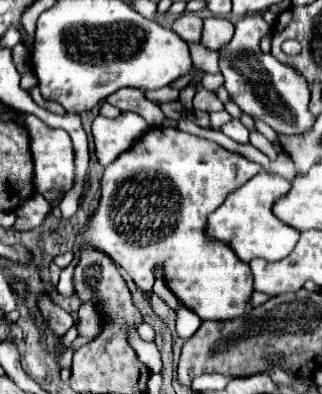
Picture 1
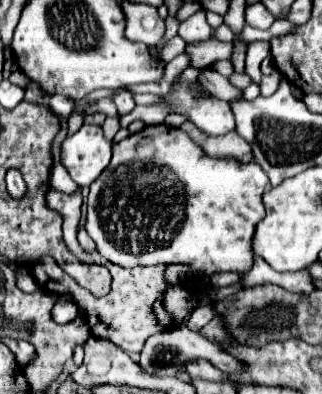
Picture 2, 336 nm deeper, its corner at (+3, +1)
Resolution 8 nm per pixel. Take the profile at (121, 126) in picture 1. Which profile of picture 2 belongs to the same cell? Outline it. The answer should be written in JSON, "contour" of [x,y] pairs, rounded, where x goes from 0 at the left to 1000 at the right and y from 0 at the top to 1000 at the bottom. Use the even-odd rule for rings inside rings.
{"contour":[[[261,315],[230,345],[193,360],[193,416],[242,472],[280,472],[342,416],[348,355],[323,350],[311,320]]]}

